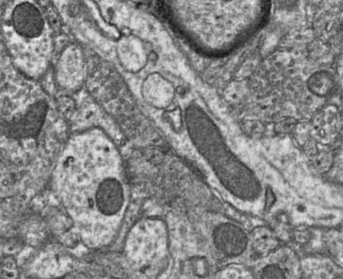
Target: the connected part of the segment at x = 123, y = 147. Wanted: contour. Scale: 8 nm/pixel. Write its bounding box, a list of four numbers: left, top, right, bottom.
[68,86,134,160]

